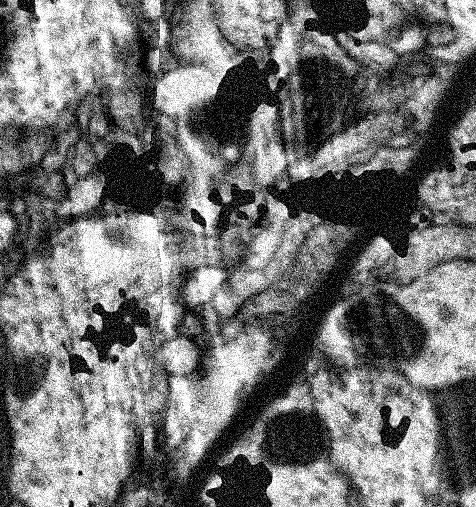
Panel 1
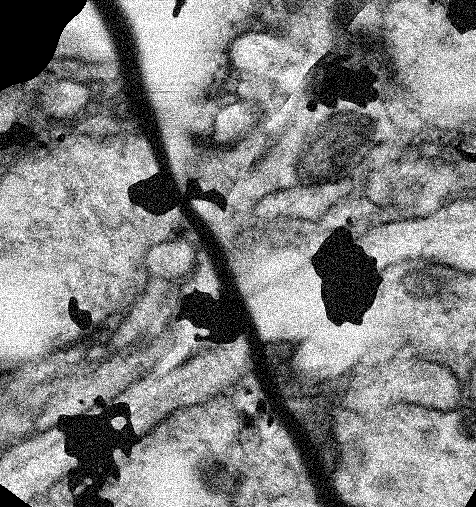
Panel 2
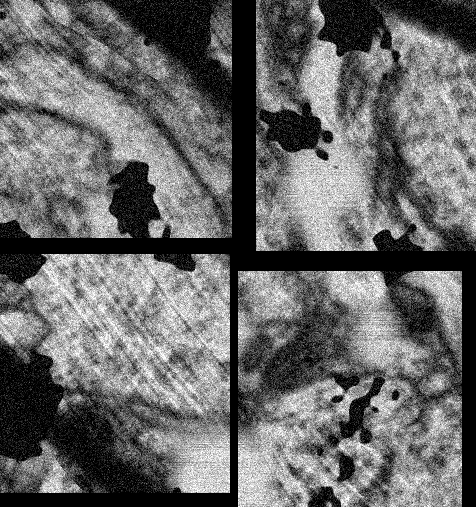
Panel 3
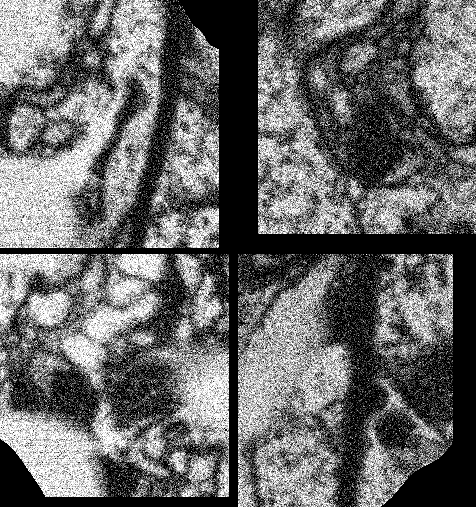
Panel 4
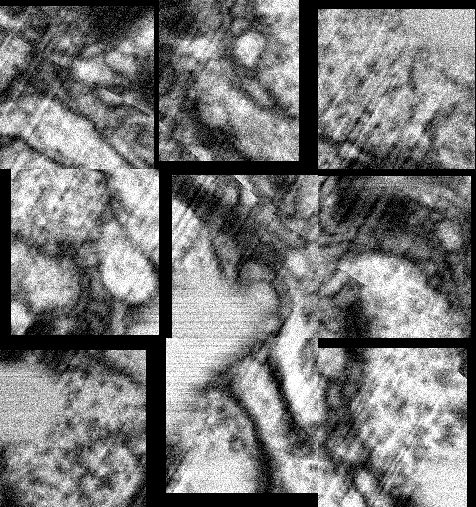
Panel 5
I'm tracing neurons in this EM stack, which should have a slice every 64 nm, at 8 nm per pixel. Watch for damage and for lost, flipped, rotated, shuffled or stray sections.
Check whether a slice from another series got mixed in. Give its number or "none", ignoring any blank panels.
none

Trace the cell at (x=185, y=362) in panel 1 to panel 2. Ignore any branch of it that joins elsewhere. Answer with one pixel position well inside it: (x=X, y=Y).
(x=167, y=260)

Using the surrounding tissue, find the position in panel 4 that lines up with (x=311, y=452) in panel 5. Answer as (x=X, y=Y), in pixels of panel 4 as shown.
(x=136, y=83)

